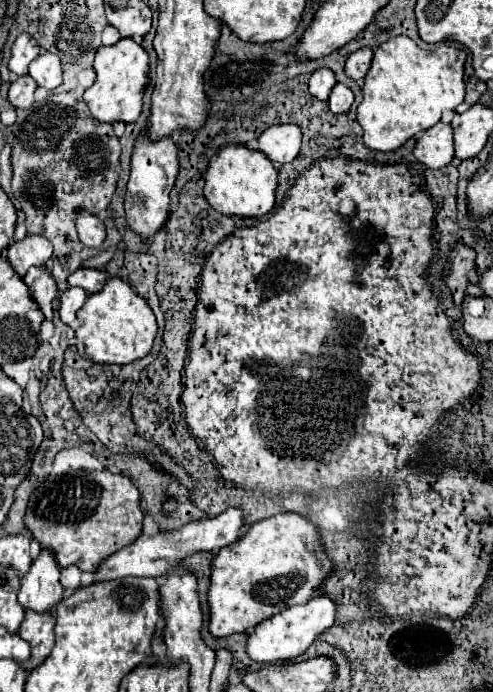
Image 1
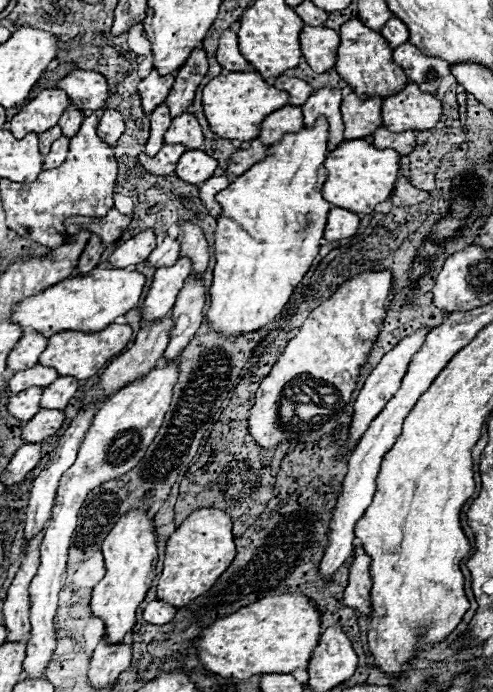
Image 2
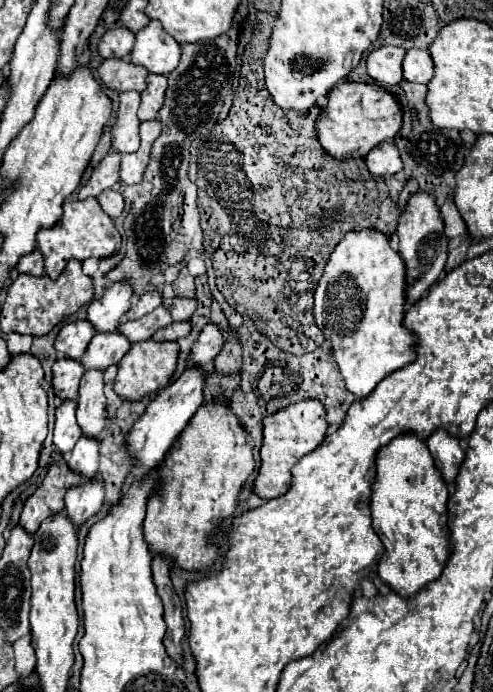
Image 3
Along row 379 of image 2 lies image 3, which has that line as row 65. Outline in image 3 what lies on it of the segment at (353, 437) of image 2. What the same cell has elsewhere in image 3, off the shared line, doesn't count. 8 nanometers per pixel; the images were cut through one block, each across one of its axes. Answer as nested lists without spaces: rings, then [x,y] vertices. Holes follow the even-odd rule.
[[[398,46],[376,48],[368,56],[368,74],[380,84],[400,84],[404,80],[402,76],[404,56],[406,50]]]

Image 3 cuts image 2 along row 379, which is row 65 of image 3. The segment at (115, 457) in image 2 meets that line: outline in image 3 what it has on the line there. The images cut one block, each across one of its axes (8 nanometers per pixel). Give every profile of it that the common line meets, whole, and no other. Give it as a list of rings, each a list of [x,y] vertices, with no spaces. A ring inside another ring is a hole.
[[[152,20],[146,28],[136,32],[136,46],[130,54],[130,62],[144,66],[148,72],[168,74],[180,62],[180,44],[166,36],[158,20]]]

